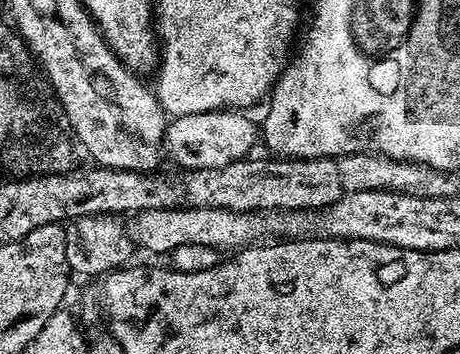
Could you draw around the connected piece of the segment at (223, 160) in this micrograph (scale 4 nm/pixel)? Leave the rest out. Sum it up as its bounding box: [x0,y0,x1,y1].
[164,109,258,171]

